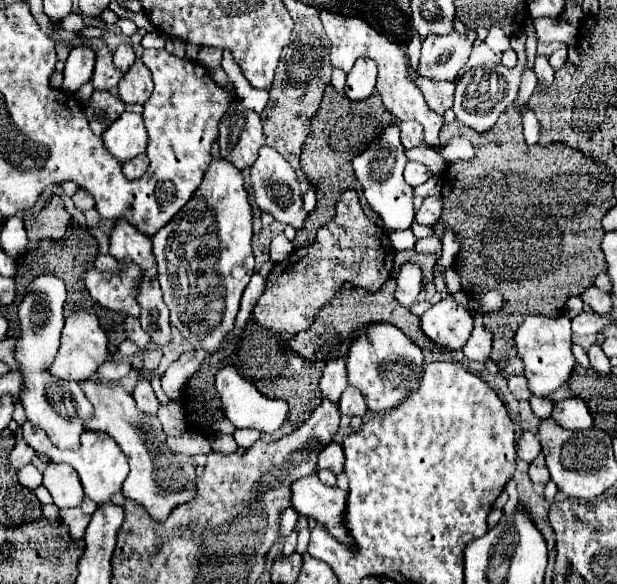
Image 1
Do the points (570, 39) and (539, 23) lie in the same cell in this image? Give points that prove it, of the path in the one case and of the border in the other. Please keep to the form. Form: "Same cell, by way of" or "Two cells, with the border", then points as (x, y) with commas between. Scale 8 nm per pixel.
Same cell, by way of (555, 33)

